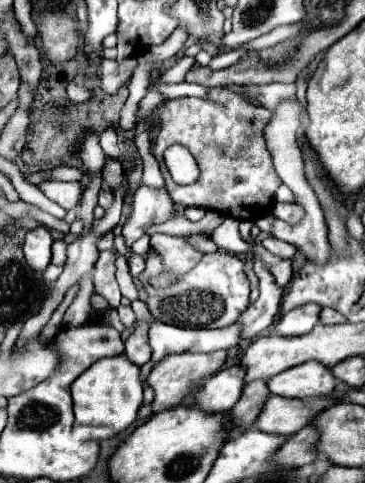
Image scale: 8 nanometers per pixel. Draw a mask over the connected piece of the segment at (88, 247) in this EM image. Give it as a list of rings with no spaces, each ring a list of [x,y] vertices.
[[[121,188],[115,192],[113,190],[113,206],[109,206],[107,210],[105,210],[105,214],[103,214],[103,218],[95,218],[93,220],[93,224],[91,224],[91,228],[87,230],[87,232],[83,232],[79,238],[75,238],[71,244],[69,244],[69,248],[67,248],[67,262],[65,262],[65,270],[61,272],[61,276],[53,282],[53,286],[51,286],[51,294],[47,296],[47,300],[45,300],[45,304],[43,304],[43,308],[41,308],[41,312],[39,314],[35,314],[33,318],[29,318],[25,324],[23,324],[23,330],[21,330],[21,336],[19,338],[31,338],[33,334],[37,336],[39,332],[41,332],[41,328],[47,324],[47,320],[51,318],[51,314],[53,314],[53,310],[59,306],[59,302],[63,300],[63,296],[65,296],[65,292],[73,286],[73,284],[77,284],[79,282],[79,278],[81,276],[85,276],[85,274],[91,274],[91,270],[93,270],[93,264],[97,262],[97,256],[99,256],[99,250],[113,250],[115,252],[115,244],[113,244],[113,240],[115,240],[115,236],[113,236],[113,232],[109,232],[109,230],[113,230],[117,224],[119,224],[119,218],[121,218],[121,206],[123,206],[123,194],[121,194]]]

